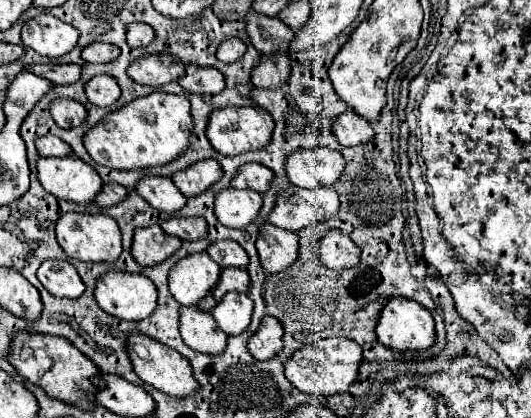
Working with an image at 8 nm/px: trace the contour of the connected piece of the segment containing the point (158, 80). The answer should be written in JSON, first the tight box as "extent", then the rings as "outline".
{"extent":[127,53,185,85],"outline":[[[153,53],[153,55],[143,55],[139,59],[135,59],[129,69],[127,75],[141,83],[141,85],[163,85],[163,83],[171,83],[177,81],[185,71],[185,65],[181,61],[165,65],[161,63],[161,55]]]}

